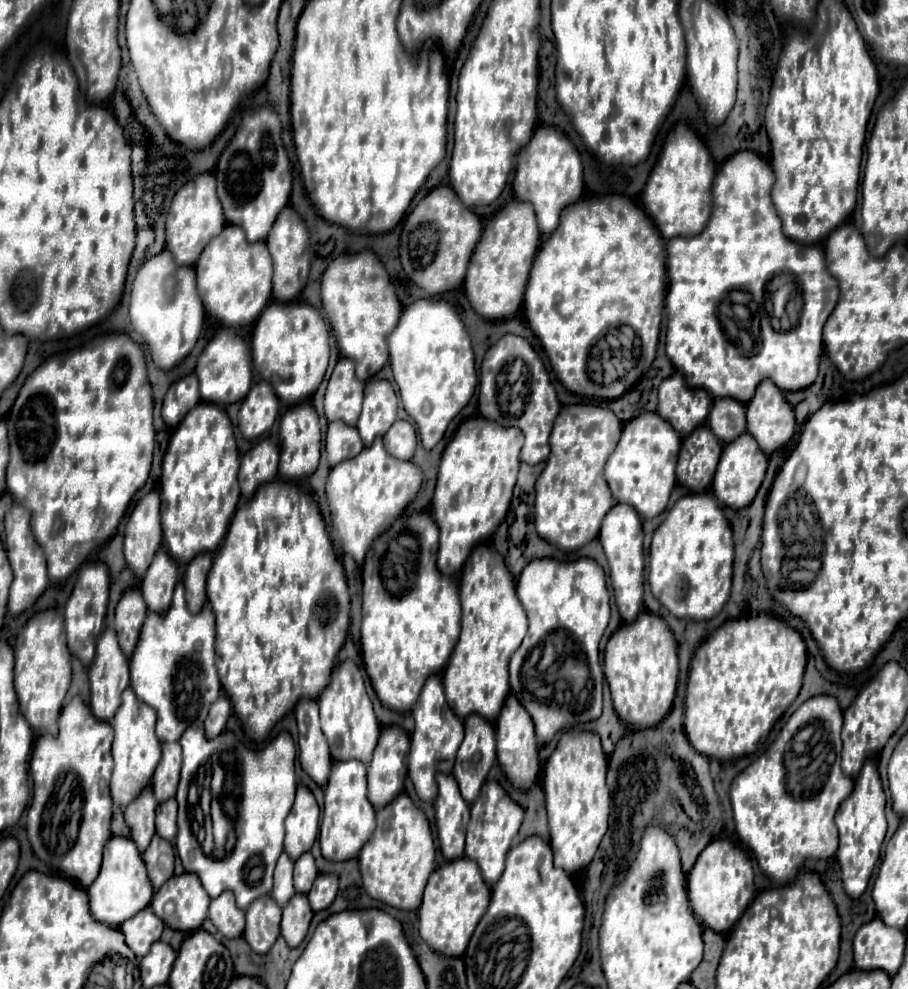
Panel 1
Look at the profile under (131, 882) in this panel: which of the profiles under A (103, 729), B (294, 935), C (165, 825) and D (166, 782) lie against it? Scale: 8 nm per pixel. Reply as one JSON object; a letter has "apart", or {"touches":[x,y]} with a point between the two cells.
{"A":{"touches":[100,863]},"B":"apart","C":"apart","D":"apart"}

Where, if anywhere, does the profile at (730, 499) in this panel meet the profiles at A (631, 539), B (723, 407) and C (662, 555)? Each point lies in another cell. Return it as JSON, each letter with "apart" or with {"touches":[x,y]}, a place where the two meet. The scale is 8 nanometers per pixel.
{"A":"apart","B":{"touches":[735,438]},"C":{"touches":[716,498]}}

